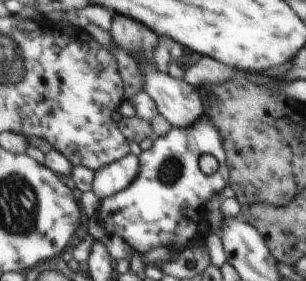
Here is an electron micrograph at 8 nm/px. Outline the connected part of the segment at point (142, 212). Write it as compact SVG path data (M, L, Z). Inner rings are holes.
M203 114L203 116L199 120L196 120L189 128L167 127L165 133L160 137L153 136L151 146L149 146L146 151L141 151L136 157L138 158L138 171L136 177L125 188L122 188L120 191L114 192L112 195L106 196L99 201L95 215L102 221L106 234L119 237L124 243L127 243L132 249L135 249L136 252L140 254L151 250L151 248L157 248L157 246L185 249L185 246L189 246L191 240L195 240L197 236L204 236L205 240L205 236L209 234L209 231L207 222L205 222L205 218L203 218L203 214L205 214L205 206L203 206L203 204L205 204L213 194L217 194L219 190L226 188L229 183L229 168L226 166L225 148L217 126ZM202 154L211 154L218 162L218 168L212 174L205 175L204 173L201 173L201 170L197 166L197 159Z

